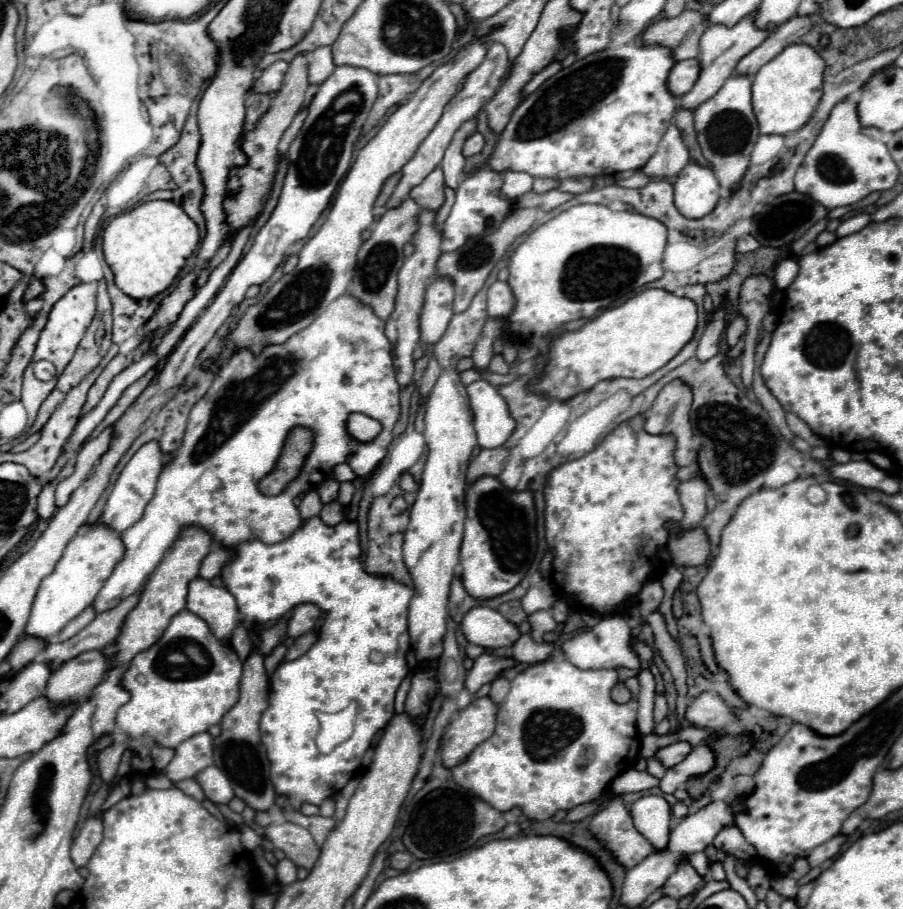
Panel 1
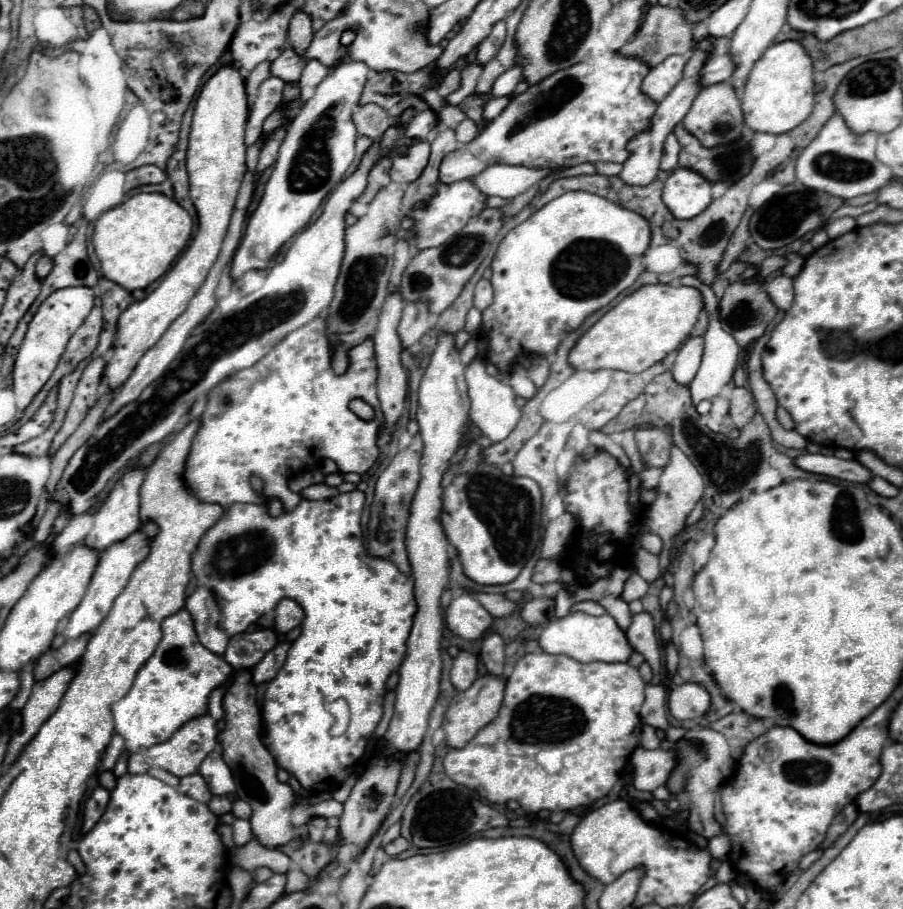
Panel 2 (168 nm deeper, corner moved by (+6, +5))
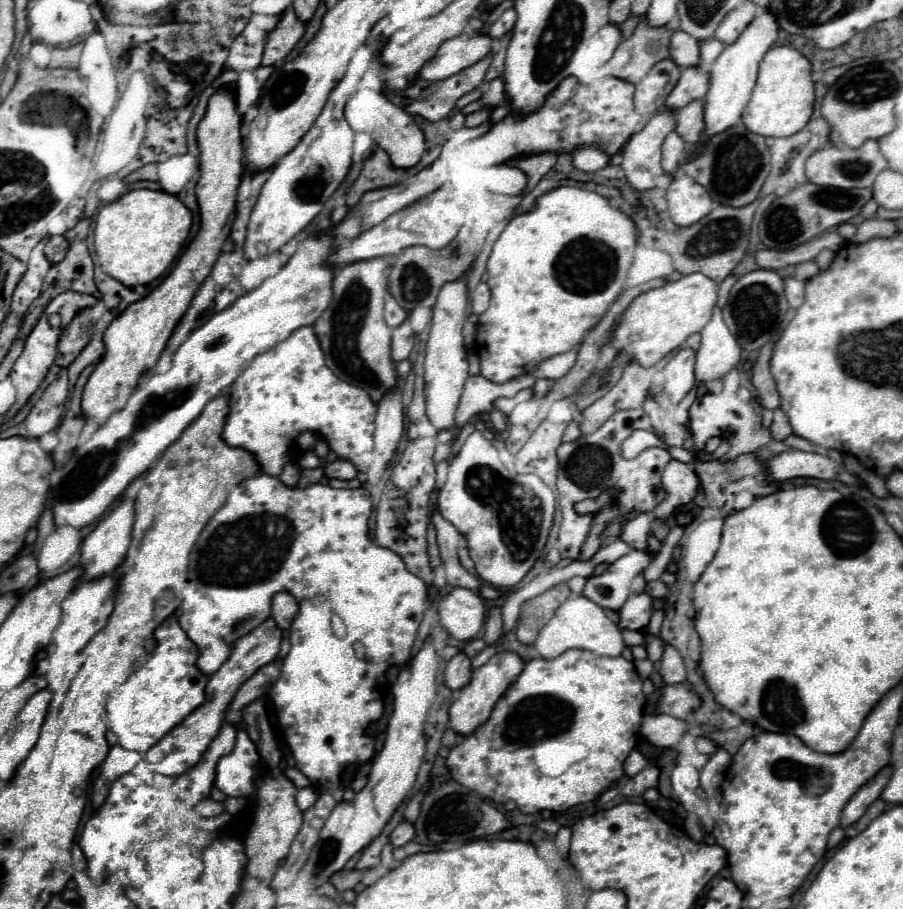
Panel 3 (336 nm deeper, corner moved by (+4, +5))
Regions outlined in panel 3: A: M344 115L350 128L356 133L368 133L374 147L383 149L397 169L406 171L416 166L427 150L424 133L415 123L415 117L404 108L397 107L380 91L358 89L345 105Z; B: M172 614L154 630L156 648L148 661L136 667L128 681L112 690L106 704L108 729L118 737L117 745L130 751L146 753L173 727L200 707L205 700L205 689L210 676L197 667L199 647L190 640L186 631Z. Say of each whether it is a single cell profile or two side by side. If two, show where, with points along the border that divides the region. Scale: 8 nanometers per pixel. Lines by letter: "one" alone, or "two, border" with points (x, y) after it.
A: one
B: one

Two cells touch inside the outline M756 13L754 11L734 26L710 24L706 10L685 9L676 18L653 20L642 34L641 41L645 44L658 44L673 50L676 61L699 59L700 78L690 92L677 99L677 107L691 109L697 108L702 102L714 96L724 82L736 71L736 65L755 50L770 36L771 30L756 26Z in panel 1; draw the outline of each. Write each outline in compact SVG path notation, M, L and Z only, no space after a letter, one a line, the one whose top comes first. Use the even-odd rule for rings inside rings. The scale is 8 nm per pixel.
M685 9L676 18L653 20L642 34L645 44L658 44L673 50L676 61L699 59L699 41L710 25L706 10Z
M757 11L748 14L734 26L723 26L722 24L708 25L699 41L700 78L698 78L690 92L677 99L677 107L688 108L693 111L702 102L714 96L722 88L724 82L735 73L736 65L740 60L750 54L752 50L758 48L770 36L771 30L765 30L756 26L756 13Z

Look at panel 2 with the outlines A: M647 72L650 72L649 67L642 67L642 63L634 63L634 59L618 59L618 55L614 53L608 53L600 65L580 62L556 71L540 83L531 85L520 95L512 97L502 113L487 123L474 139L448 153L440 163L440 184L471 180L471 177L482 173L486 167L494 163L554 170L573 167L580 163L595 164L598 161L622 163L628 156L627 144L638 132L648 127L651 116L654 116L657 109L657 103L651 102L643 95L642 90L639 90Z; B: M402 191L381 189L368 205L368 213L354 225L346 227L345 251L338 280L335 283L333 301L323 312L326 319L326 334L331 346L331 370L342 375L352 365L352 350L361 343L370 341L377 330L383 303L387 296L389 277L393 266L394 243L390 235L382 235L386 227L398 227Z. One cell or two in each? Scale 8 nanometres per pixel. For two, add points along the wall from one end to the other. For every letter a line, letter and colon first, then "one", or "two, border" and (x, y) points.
A: one
B: one

